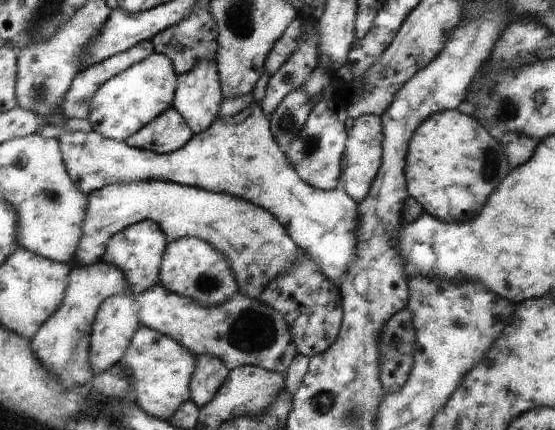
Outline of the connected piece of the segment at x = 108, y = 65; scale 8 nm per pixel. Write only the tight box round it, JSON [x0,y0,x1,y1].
[61,40,154,118]

